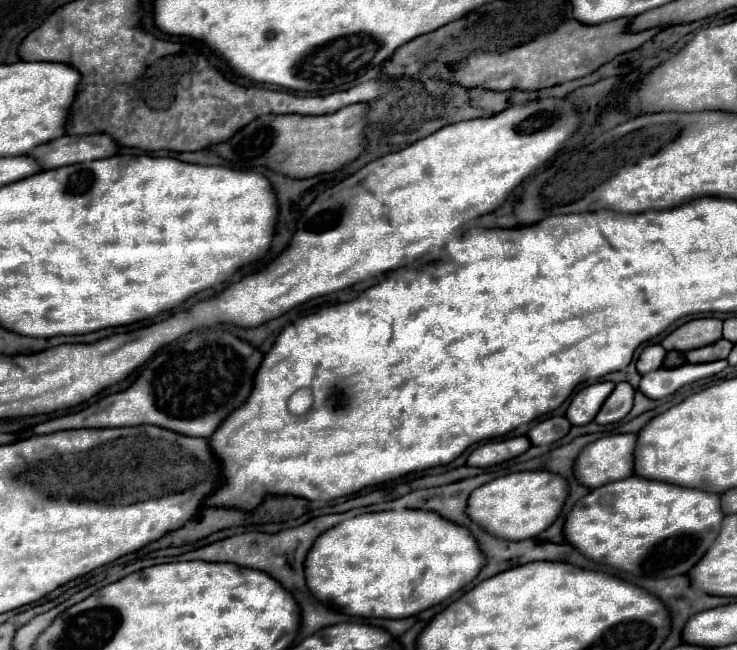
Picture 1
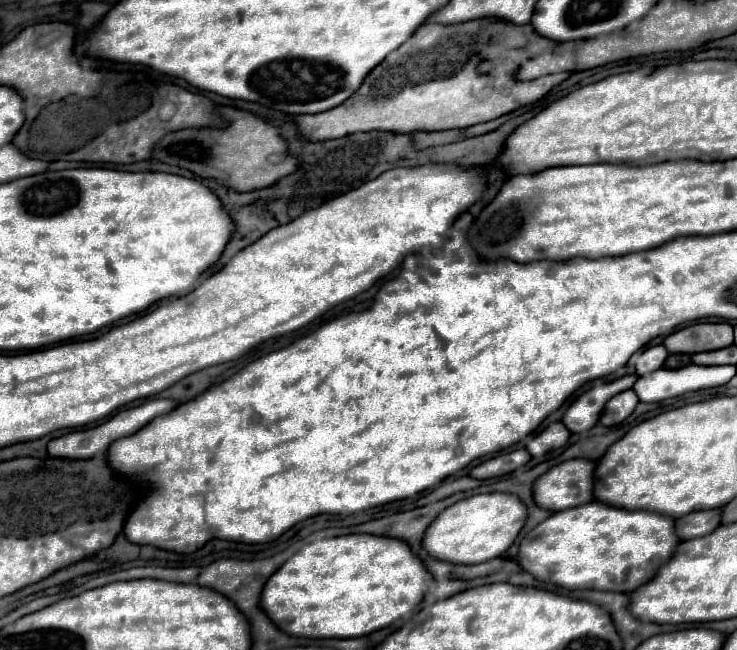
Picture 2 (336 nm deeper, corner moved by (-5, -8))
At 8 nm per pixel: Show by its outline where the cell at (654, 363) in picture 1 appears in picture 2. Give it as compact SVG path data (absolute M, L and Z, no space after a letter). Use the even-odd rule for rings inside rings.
M650 346L646 348L638 360L636 360L636 372L638 376L644 376L652 370L658 370L665 363L668 357L668 350L664 346Z

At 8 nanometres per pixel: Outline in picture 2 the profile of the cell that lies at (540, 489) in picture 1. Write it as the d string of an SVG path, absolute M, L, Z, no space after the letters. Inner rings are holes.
M476 494L448 506L428 526L422 546L438 560L452 564L480 564L500 556L512 546L526 522L526 506L512 494Z

